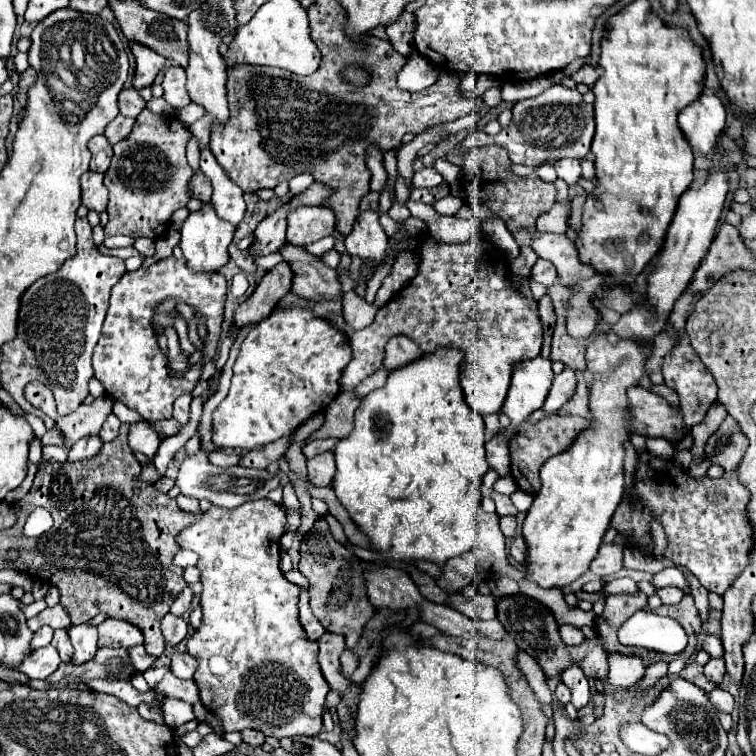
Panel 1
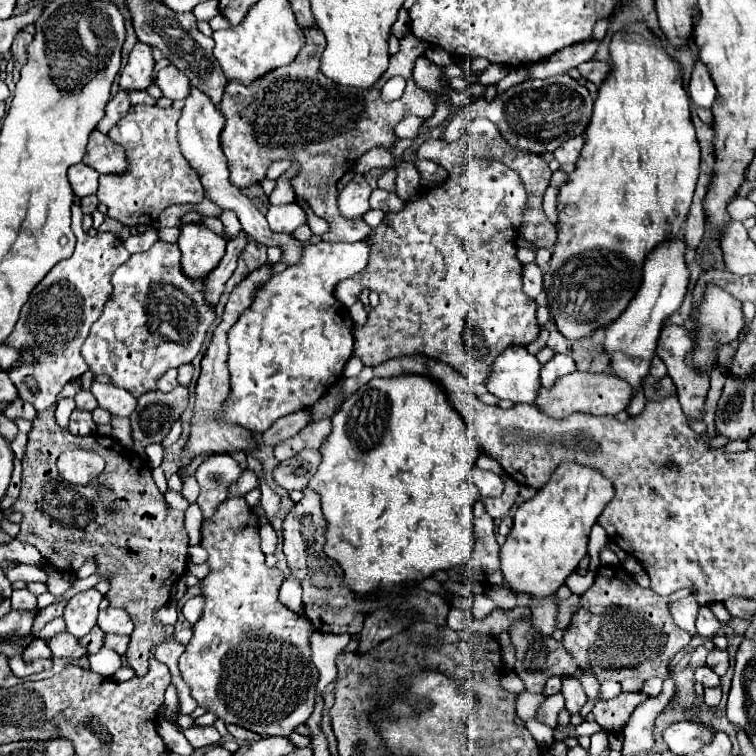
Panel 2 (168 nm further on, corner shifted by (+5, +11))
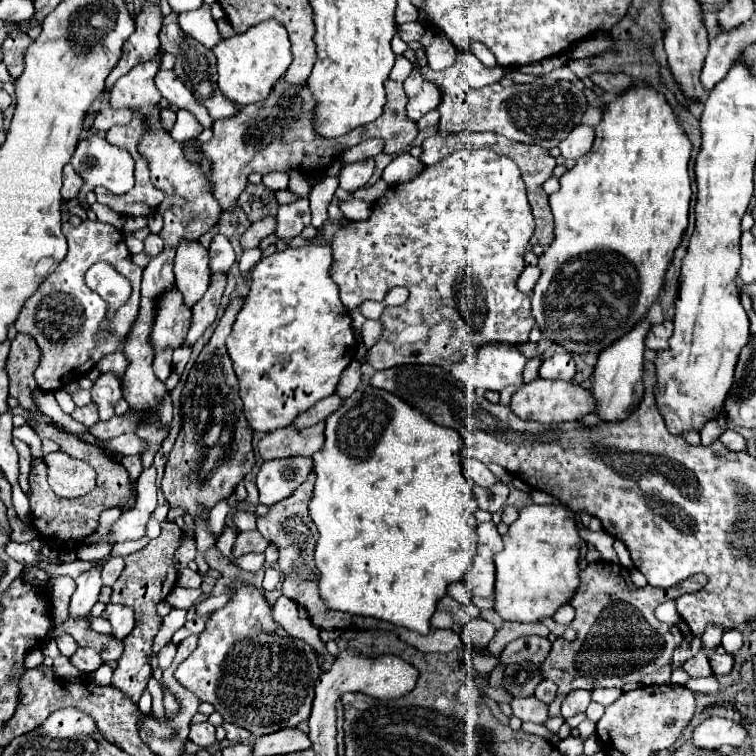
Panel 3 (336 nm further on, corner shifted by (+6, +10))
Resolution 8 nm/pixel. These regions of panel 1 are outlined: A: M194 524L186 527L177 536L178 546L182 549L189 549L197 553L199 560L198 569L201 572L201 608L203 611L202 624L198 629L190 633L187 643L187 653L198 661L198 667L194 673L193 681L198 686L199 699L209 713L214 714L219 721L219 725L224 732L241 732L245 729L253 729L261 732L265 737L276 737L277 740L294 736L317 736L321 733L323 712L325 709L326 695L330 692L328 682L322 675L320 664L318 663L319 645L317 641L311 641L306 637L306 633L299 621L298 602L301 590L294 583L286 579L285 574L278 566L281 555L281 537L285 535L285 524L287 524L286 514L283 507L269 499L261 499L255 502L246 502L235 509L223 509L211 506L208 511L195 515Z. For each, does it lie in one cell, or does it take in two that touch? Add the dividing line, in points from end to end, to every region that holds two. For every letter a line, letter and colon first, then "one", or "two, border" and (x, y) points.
A: one

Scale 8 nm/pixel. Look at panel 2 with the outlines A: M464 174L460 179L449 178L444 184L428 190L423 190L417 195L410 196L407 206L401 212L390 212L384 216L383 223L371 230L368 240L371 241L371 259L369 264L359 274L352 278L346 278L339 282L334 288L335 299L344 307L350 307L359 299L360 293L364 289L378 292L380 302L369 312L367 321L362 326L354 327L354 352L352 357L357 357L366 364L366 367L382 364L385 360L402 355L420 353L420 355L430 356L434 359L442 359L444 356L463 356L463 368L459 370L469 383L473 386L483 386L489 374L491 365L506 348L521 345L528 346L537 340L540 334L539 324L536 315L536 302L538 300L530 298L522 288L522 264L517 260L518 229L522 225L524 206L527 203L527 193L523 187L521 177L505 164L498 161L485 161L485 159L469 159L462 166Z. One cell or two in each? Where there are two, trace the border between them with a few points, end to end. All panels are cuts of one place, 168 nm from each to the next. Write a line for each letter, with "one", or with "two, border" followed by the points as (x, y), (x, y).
A: one

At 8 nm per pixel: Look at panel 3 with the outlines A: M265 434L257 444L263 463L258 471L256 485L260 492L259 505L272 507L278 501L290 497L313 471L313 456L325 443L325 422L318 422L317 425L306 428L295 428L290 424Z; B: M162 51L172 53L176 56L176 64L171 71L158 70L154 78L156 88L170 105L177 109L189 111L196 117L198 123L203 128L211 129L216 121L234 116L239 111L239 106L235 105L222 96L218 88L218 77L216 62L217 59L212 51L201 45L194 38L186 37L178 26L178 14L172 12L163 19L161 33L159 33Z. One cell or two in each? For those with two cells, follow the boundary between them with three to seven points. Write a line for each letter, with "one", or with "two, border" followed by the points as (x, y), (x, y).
A: two, border (312, 458), (305, 455), (296, 455), (263, 461)
B: two, border (173, 69), (177, 78), (215, 121)

